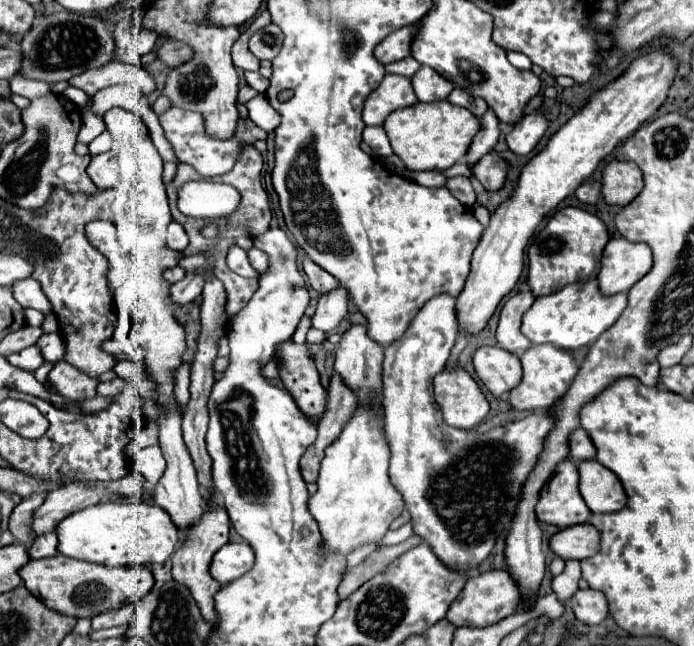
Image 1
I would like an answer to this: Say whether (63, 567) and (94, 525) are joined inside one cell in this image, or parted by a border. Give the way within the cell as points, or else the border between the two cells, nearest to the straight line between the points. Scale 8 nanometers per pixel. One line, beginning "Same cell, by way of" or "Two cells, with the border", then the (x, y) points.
Two cells, with the border (59, 553), (63, 554), (64, 556), (67, 556), (68, 558), (85, 560), (96, 564), (103, 564), (104, 566), (150, 566)

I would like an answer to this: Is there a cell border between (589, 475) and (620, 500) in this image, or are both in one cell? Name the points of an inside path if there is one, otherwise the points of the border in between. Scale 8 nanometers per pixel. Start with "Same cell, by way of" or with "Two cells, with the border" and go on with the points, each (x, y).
Same cell, by way of (605, 485)

